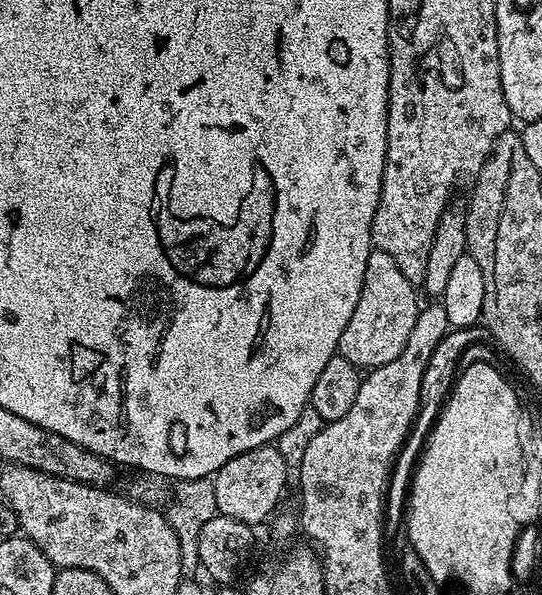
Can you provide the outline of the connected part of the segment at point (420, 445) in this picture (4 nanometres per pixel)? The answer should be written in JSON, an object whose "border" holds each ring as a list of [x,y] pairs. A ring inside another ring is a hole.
{"border":[[[484,326],[458,328],[447,334],[444,340],[436,346],[436,351],[432,352],[432,357],[428,360],[428,365],[424,370],[424,377],[421,380],[420,400],[418,401],[418,412],[415,414],[414,424],[399,450],[398,456],[394,461],[394,467],[391,470],[390,483],[387,486],[386,493],[387,519],[393,520],[397,514],[399,517],[399,514],[405,511],[413,471],[425,447],[430,429],[434,426],[434,422],[441,413],[445,401],[449,397],[449,393],[453,389],[453,385],[457,379],[458,367],[456,368],[456,363],[461,360],[465,350],[468,349],[471,344],[476,344],[484,340],[487,341],[488,339],[489,330]]]}

